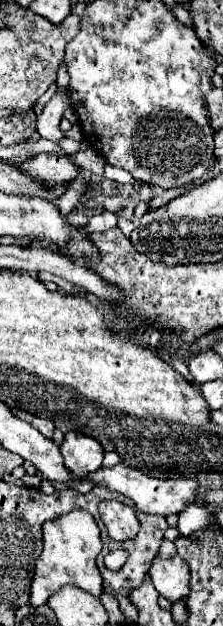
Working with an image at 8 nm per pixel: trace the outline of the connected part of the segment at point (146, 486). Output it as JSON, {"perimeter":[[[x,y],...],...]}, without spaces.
{"perimeter":[[[124,463],[114,465],[114,467],[102,467],[82,479],[92,481],[94,485],[102,485],[110,491],[116,491],[124,497],[130,497],[140,511],[144,513],[152,513],[152,515],[170,515],[170,513],[180,513],[184,509],[184,505],[192,503],[196,499],[196,489],[198,483],[194,479],[156,479],[156,477],[148,477]]]}

